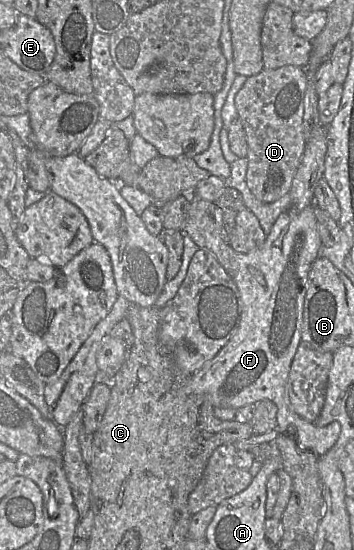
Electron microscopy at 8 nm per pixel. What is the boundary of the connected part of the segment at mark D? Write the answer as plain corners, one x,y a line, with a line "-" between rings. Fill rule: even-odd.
287,65
272,70
263,69
247,77
236,94
235,108
247,142
246,183
261,202
275,202
290,190
305,147
303,113
306,85
306,69

